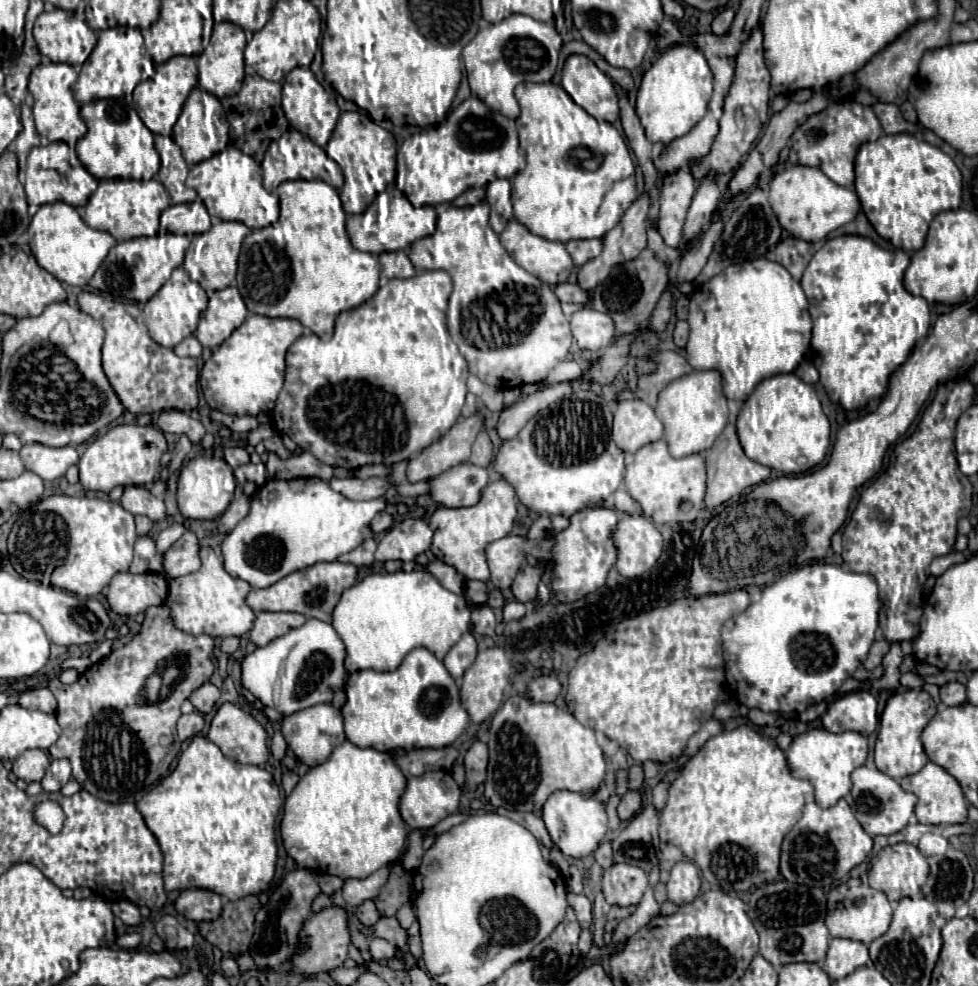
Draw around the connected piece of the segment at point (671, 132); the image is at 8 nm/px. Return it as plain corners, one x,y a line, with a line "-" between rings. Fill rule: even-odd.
693,45
667,49
643,75
637,93
637,115
651,143
669,143
689,133
705,117
713,95
713,73
703,53

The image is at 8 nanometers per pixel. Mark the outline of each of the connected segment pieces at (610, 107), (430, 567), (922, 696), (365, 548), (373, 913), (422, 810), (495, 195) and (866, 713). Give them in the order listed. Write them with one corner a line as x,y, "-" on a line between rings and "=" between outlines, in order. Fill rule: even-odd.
569,55
563,65
563,89
597,121
617,121
619,105
613,81
585,55
=
435,559
435,561
427,563
427,571
437,575
437,579
441,579
441,583
445,583
445,587
449,587
449,591
457,591
457,595
463,593
463,575
459,575
451,565
=
907,689
903,693
895,693
887,701
887,711
883,711
880,715
879,737
875,743
877,769
893,779
901,779
921,771
921,767
929,761
921,743
921,733
933,715
935,715
935,703
927,691
=
367,539
367,541
363,541
359,547
355,547
353,551
341,555
339,559
345,561
345,563
353,563
353,565
357,565
357,567
361,567
361,565
367,565
367,567
369,567
369,565
373,563
373,553
375,553
375,549
377,549
377,541
375,541
375,539
=
373,901
361,903
361,905
357,907
355,915
357,915
359,921
365,923
365,925
373,925
373,923
377,923
377,919
379,919
379,913
377,913
377,907
375,907
=
429,771
429,773
423,773
421,777
411,777
407,781
407,789
401,795
399,811
407,827
429,829
459,809
459,797
461,797
461,789
449,771
=
496,179
486,187
486,201
490,205
489,225
497,233
513,219
511,183
508,179
=
864,689
849,692
836,699
823,715
823,727
833,733
857,731
863,735
871,735
877,725
877,699

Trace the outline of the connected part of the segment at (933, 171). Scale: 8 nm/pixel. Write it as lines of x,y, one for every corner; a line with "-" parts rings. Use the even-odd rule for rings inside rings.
881,135
873,143
861,145
854,162
855,191
861,207
875,231
903,251
919,251
931,219
939,211
961,205
961,171
949,155
911,135

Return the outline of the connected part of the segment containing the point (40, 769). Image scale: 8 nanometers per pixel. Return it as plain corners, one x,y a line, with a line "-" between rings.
31,749
13,761
13,773
23,781
41,781
49,767
49,757
41,749

